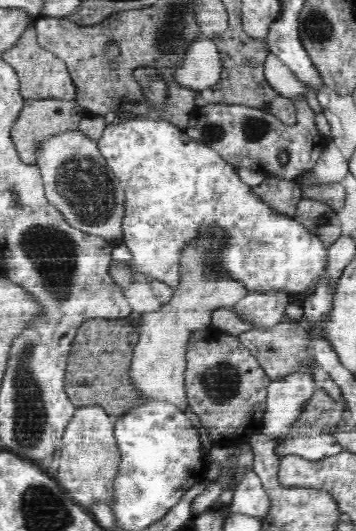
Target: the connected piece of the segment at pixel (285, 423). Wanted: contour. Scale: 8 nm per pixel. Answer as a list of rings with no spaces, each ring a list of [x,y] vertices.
[[[293,372],[284,379],[270,381],[261,432],[276,439],[287,434],[303,413],[309,399],[311,399],[313,388],[315,388],[315,381],[312,373]]]

